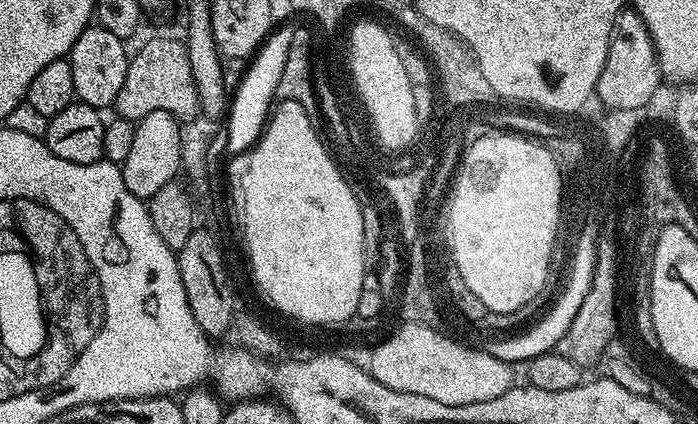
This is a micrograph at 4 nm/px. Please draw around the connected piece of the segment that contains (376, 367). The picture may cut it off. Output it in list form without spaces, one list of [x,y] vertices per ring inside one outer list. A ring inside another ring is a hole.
[[[475,346],[461,348],[380,348],[367,368],[378,382],[406,394],[422,394],[450,406],[486,402],[513,387],[513,365],[507,360],[480,352]]]

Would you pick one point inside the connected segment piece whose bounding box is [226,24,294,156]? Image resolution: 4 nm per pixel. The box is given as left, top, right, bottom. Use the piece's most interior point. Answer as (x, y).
(248, 111)

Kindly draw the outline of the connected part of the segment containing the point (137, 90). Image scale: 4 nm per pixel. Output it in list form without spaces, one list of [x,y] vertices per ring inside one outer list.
[[[156,36],[153,40],[146,41],[137,52],[131,53],[126,70],[126,82],[122,82],[122,90],[118,90],[118,98],[114,105],[115,115],[122,120],[138,122],[146,118],[146,114],[154,114],[154,110],[166,110],[166,114],[176,117],[181,122],[194,119],[200,112],[198,90],[194,86],[194,70],[190,70],[190,54],[183,39]]]

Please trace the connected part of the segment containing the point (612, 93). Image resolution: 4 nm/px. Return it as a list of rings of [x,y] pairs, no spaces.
[[[635,10],[620,12],[612,28],[612,41],[608,47],[606,62],[602,66],[602,74],[596,83],[595,99],[600,99],[608,110],[631,110],[646,106],[661,86],[660,63],[646,22]]]

